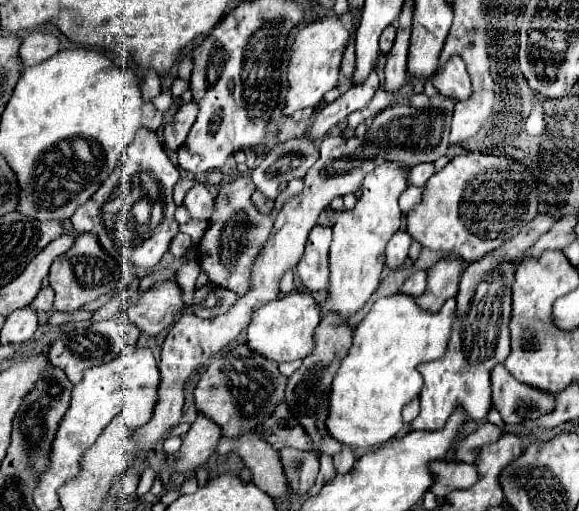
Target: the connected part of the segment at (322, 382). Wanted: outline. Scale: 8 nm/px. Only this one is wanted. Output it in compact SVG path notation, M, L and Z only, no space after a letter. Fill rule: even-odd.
M326 318L322 320L322 324L316 328L314 332L314 350L302 360L302 366L288 378L286 384L286 404L292 412L292 416L296 416L296 420L302 424L302 428L308 432L310 440L314 442L312 452L316 452L318 456L328 454L334 456L336 452L340 452L342 444L336 442L328 432L326 432L326 416L328 416L328 390L332 384L332 378L338 372L338 366L342 362L342 358L348 354L350 344L352 344L352 328L346 324L334 326L334 318Z

